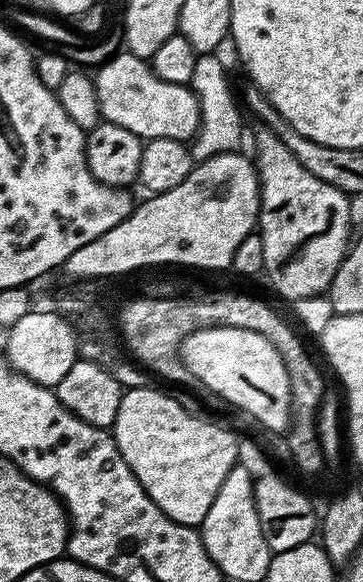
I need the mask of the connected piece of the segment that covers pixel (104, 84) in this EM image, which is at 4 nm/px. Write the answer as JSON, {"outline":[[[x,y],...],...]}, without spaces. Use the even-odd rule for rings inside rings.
{"outline":[[[118,51],[107,61],[101,62],[93,77],[95,91],[99,95],[99,111],[108,124],[118,125],[142,139],[175,139],[192,142],[201,125],[200,100],[189,85],[167,83],[159,79],[144,57],[128,51]]]}

